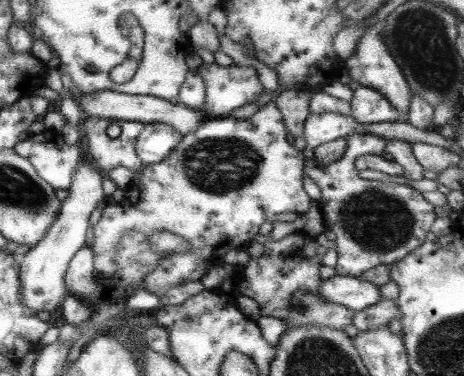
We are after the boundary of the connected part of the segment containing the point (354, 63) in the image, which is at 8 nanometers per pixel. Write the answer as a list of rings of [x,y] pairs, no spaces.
[[[384,21],[372,26],[369,29],[364,29],[362,36],[356,44],[356,48],[350,54],[348,58],[344,60],[345,71],[352,81],[356,81],[360,86],[364,86],[382,94],[392,108],[398,112],[398,119],[405,121],[408,109],[410,107],[409,96],[410,91],[408,84],[400,72],[400,66],[396,65],[388,50],[386,50],[386,44],[382,44],[382,36],[380,36],[380,27],[383,27]]]

